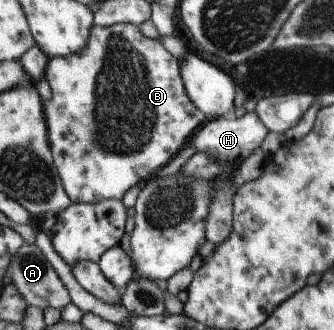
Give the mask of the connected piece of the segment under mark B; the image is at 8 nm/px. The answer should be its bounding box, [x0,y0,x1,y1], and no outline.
[44,22,210,204]

